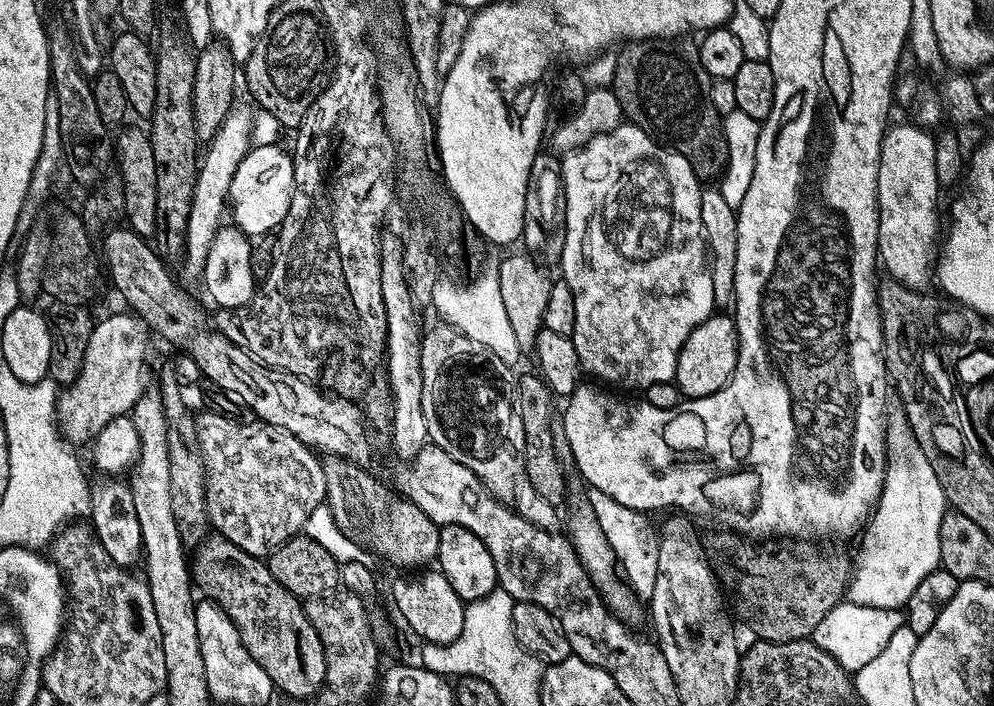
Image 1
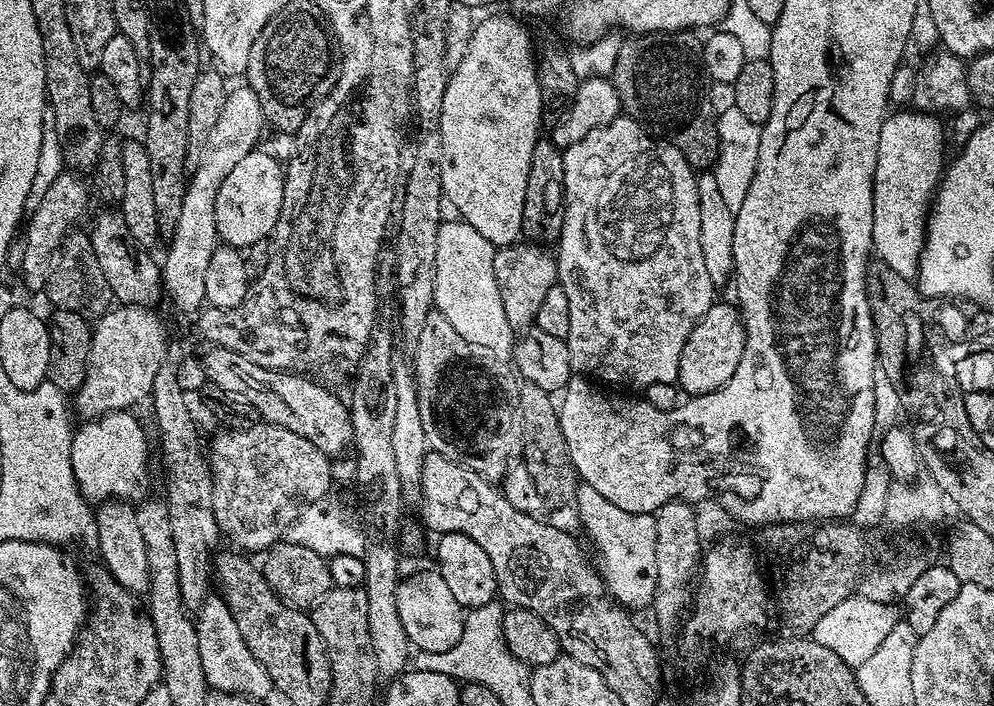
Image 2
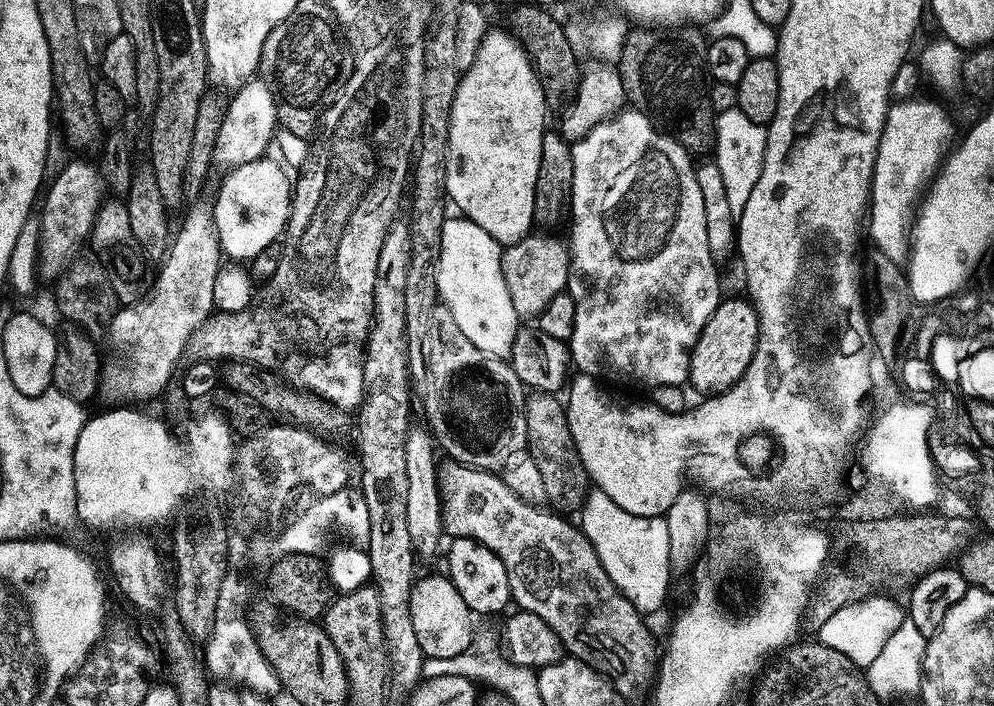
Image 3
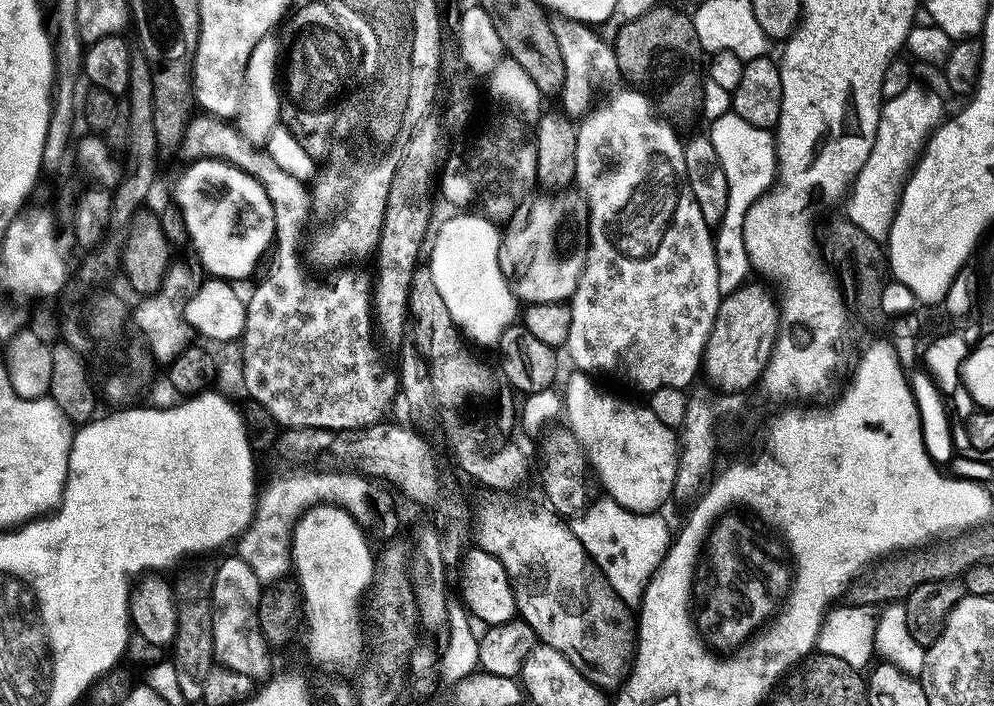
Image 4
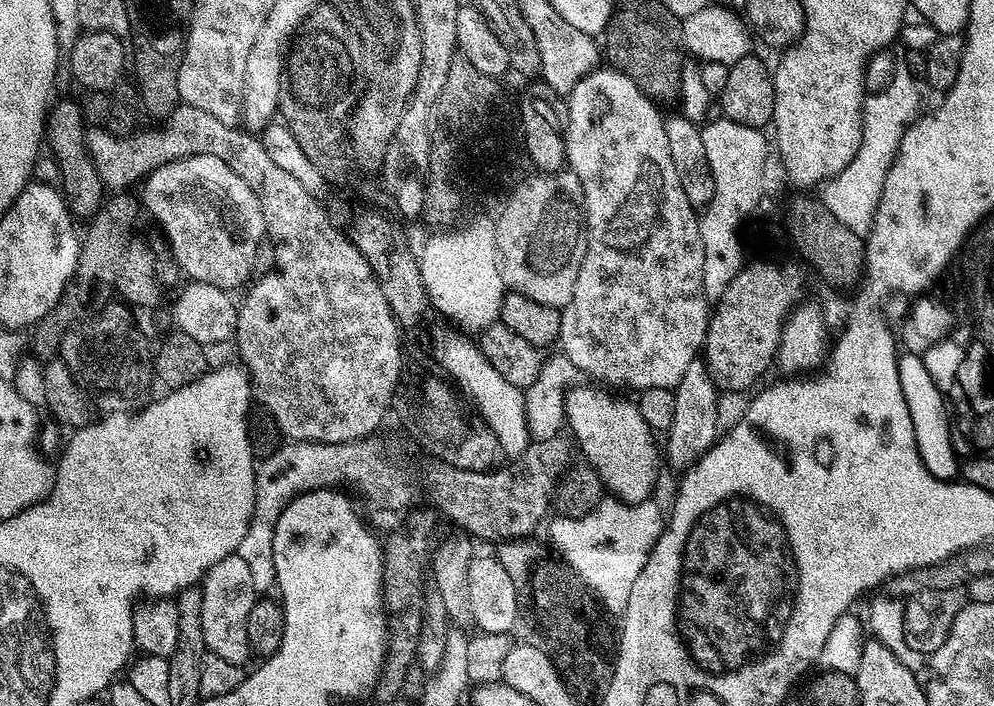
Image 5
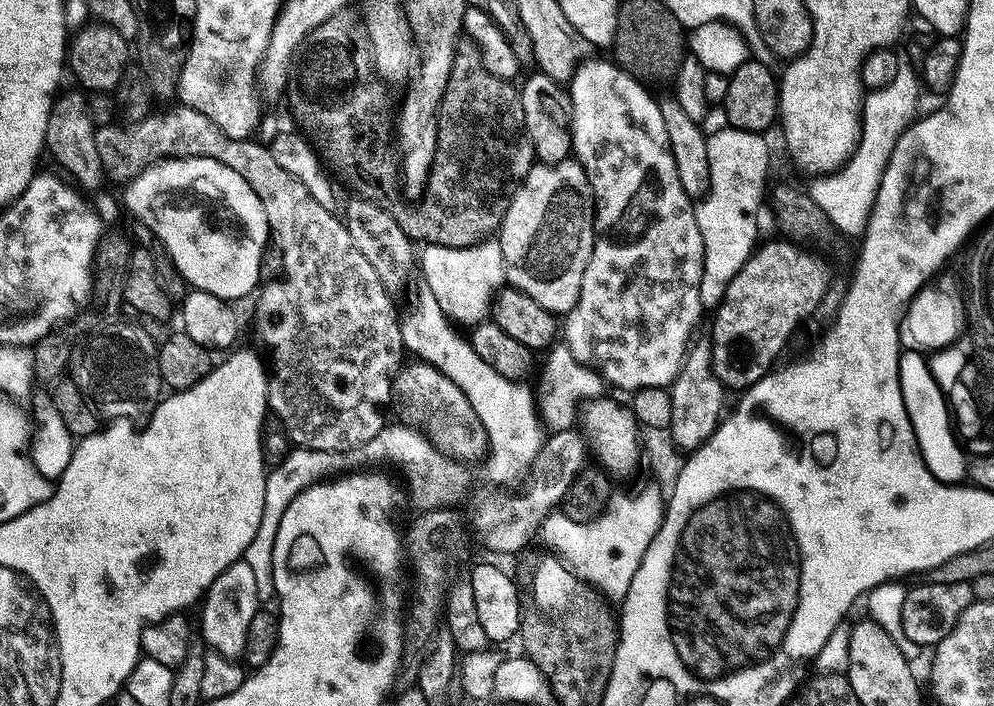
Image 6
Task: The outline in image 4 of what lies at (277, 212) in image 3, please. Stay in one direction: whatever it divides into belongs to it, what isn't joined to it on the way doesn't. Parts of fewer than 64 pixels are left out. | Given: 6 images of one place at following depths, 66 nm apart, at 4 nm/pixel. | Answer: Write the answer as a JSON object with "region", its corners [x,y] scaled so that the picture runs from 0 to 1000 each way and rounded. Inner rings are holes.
{"region":[[[197,224],[192,229],[194,232],[177,255],[177,289],[185,305],[185,323],[193,339],[193,351],[197,356],[202,377],[213,390],[210,392],[220,392],[225,399],[236,398],[236,391],[245,397],[249,391],[245,378],[253,371],[254,357],[258,363],[264,361],[266,356],[269,358],[278,331],[272,280],[256,251],[226,227]]]}

